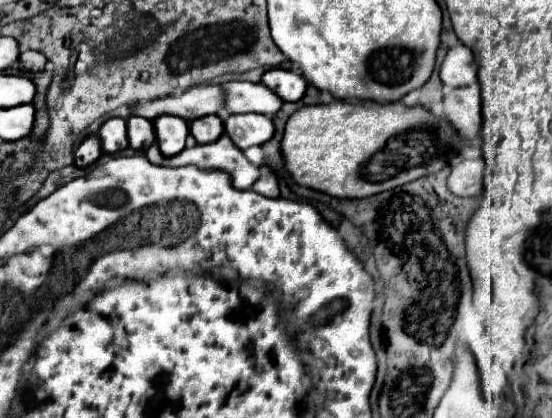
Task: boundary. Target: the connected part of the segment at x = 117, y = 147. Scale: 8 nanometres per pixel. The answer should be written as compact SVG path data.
M108 118L100 132L100 142L102 142L102 150L106 154L114 154L120 152L124 148L128 148L128 136L126 136L126 120L124 118Z

